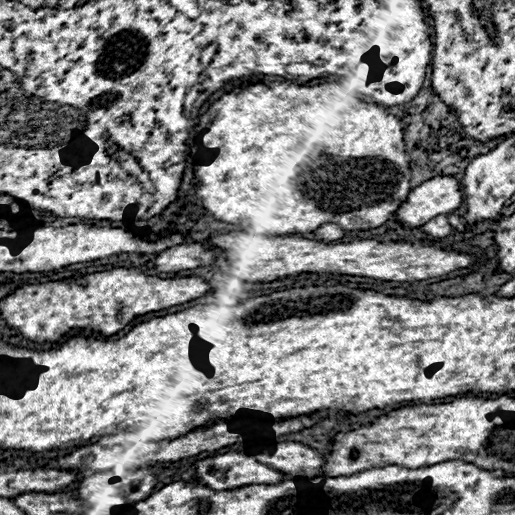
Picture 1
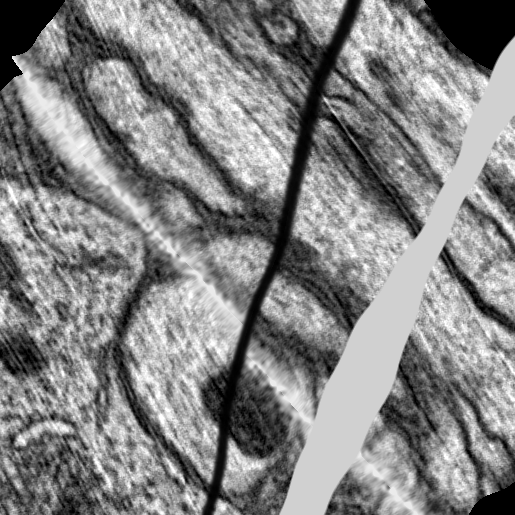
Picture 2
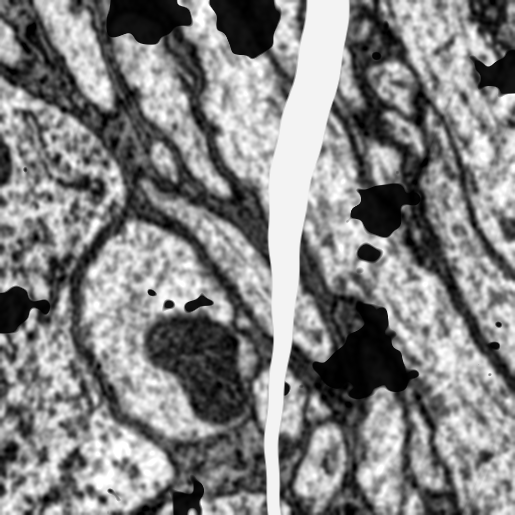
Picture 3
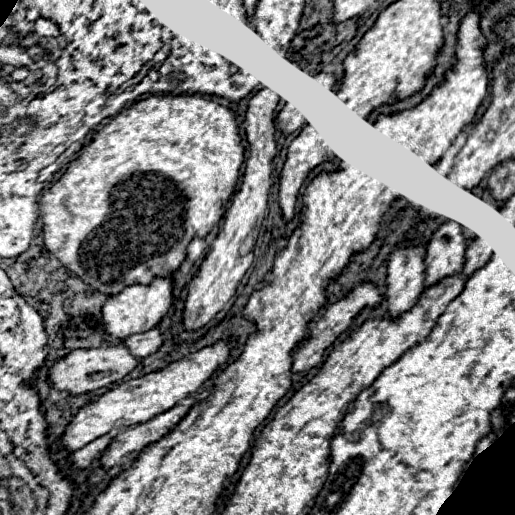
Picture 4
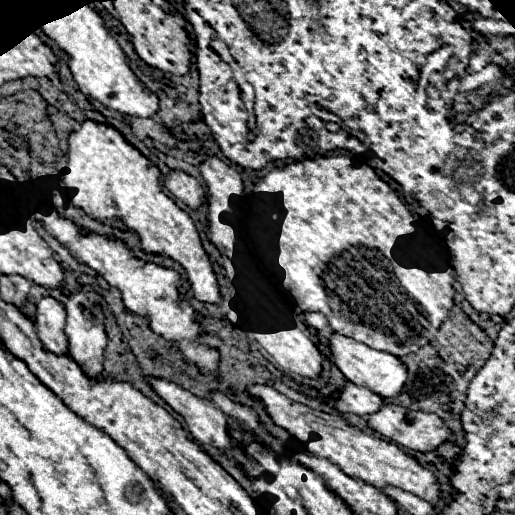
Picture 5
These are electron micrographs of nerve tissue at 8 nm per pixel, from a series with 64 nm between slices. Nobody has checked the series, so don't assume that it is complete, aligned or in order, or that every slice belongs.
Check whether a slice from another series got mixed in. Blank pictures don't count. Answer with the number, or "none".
none

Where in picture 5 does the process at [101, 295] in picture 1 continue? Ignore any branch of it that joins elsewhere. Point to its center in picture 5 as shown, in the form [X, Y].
[109, 179]

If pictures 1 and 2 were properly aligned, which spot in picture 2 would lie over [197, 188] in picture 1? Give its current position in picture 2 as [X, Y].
[156, 294]

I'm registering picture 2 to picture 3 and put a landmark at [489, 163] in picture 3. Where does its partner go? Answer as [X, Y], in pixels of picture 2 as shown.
[420, 113]

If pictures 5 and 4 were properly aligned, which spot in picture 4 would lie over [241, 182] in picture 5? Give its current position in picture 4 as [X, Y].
[248, 105]

